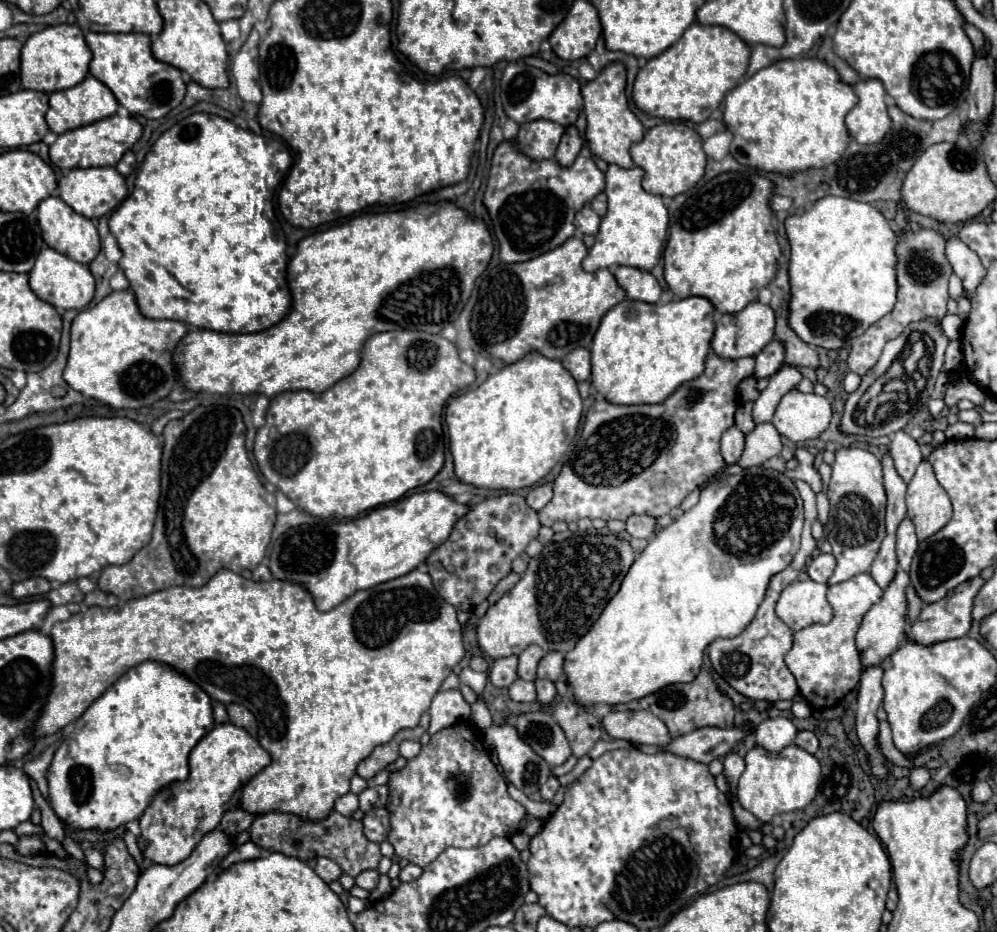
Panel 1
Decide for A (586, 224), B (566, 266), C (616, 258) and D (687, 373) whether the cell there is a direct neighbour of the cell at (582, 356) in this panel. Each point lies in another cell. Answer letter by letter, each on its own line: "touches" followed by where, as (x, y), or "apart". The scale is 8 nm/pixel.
A: apart
B: touches (573, 349)
C: apart
D: touches (590, 364)

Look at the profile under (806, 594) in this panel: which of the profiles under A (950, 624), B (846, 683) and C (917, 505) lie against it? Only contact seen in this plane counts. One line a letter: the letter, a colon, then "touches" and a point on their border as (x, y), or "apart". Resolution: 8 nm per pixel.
A: apart
B: touches (820, 623)
C: apart

